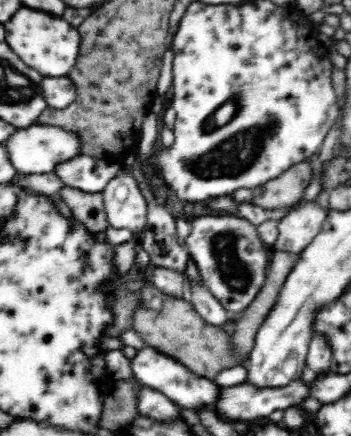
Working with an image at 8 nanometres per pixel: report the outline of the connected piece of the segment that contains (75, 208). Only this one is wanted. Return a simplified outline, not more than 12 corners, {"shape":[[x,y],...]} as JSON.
{"shape":[[69,186],[59,192],[92,232],[107,228],[104,197]]}

